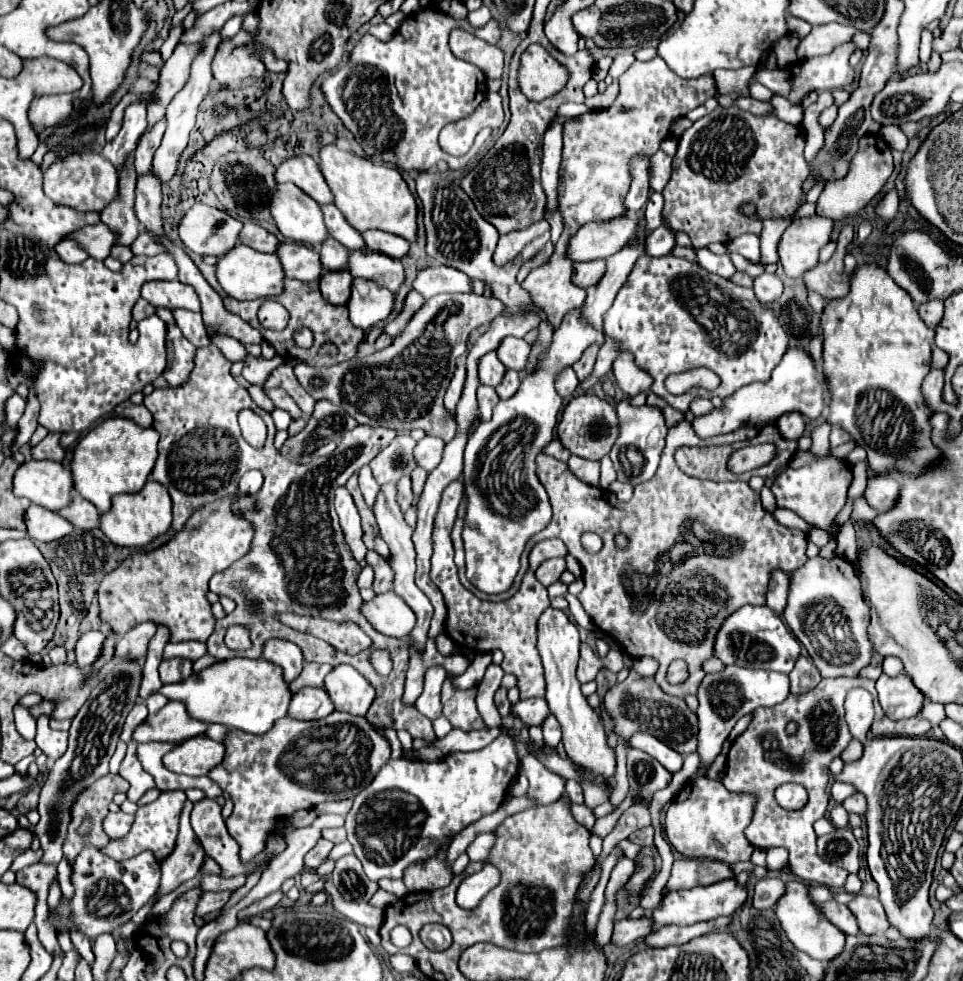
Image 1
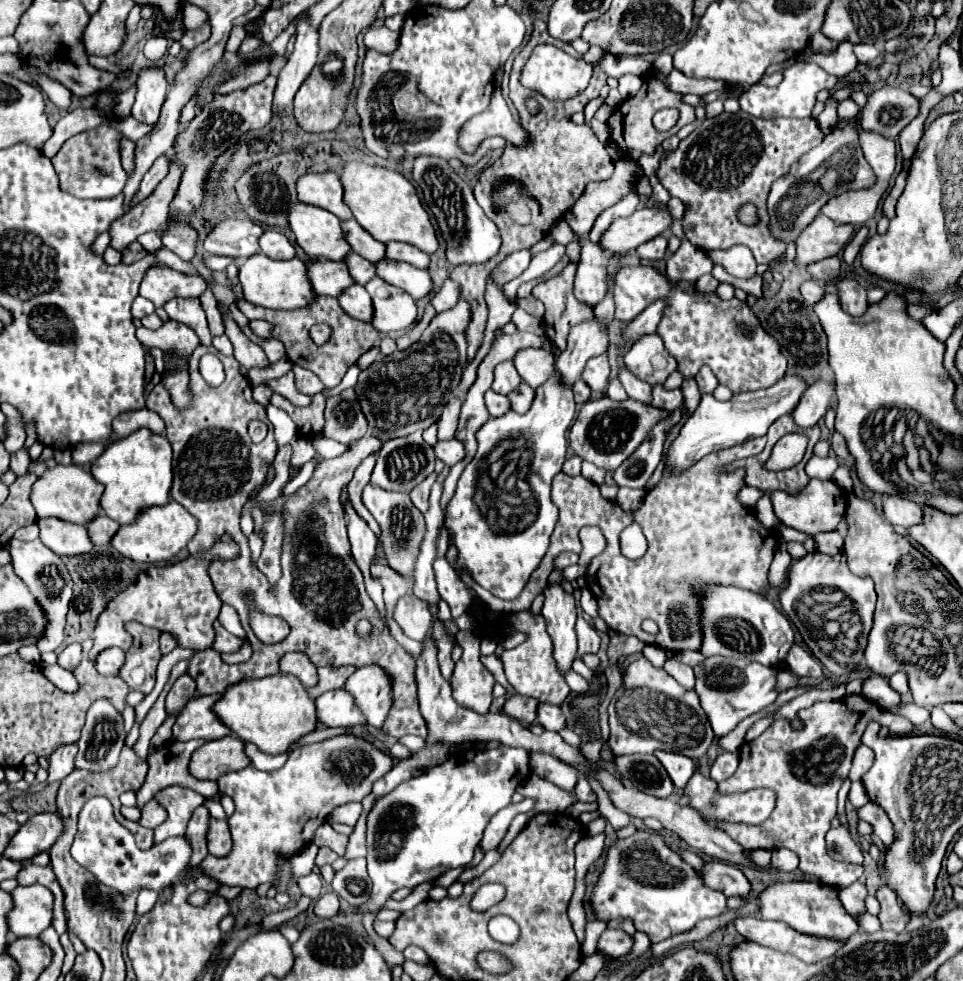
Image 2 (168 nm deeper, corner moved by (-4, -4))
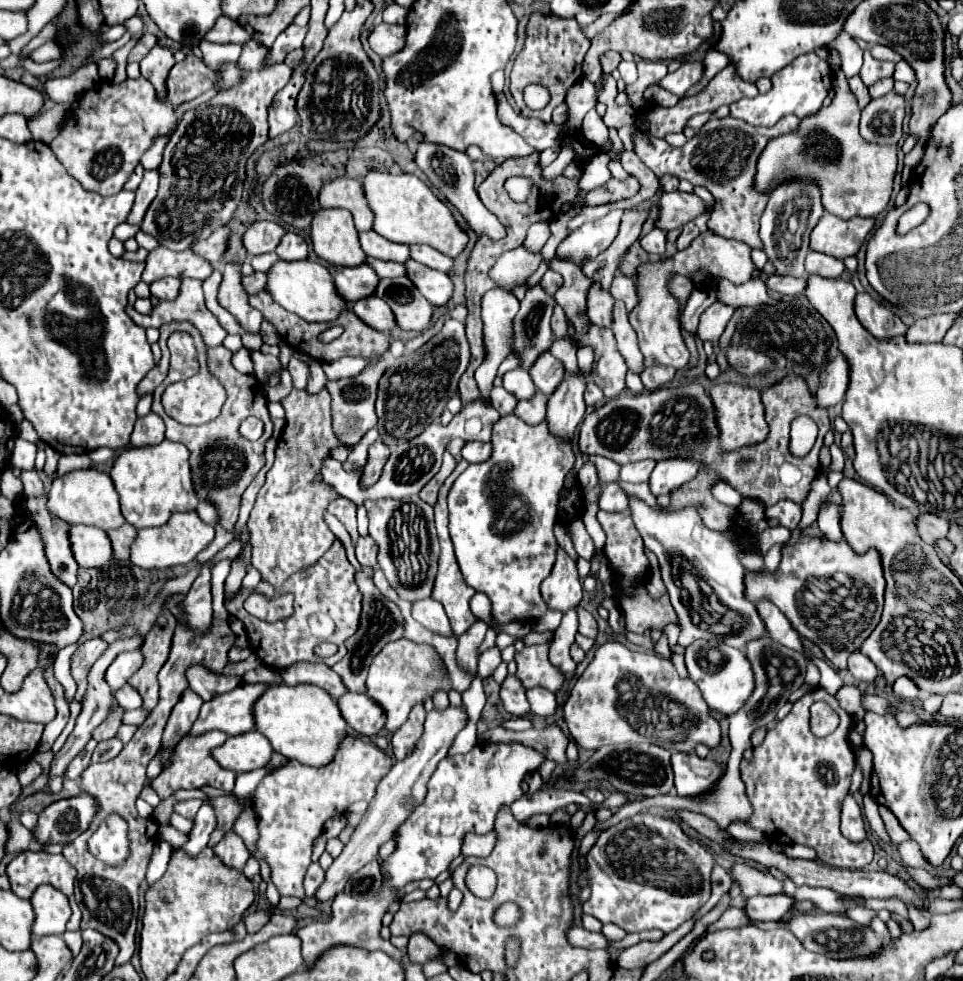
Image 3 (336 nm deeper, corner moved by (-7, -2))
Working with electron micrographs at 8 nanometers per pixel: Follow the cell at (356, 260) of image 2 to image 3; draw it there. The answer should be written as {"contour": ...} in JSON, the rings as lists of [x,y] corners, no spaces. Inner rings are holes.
{"contour":[[[367,257],[367,265],[373,267],[375,273],[379,273],[379,277],[401,277],[405,275],[405,269],[401,263],[391,263],[391,261],[381,261],[375,257]]]}

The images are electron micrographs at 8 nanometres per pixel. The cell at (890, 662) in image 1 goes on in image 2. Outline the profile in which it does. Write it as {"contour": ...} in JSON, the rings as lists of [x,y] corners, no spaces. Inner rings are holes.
{"contour":[[[896,673],[896,675],[892,675],[888,681],[890,681],[890,685],[892,685],[894,691],[898,691],[902,697],[908,697],[910,689],[908,689],[908,679],[906,679],[904,673]]]}

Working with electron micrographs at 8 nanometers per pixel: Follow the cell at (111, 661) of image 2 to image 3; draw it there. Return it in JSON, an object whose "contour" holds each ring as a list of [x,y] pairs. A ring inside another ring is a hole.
{"contour":[[[127,651],[127,653],[119,653],[115,657],[115,661],[109,665],[105,679],[109,683],[109,687],[113,691],[117,691],[119,687],[123,687],[127,683],[127,679],[139,669],[139,665],[143,663],[143,655],[141,651]]]}

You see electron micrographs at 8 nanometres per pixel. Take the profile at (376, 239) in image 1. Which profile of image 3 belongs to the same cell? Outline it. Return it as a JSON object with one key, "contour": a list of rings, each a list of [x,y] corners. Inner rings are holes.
{"contour":[[[409,245],[409,251],[411,251],[411,259],[415,259],[415,261],[419,261],[419,263],[431,267],[431,269],[437,269],[437,271],[447,273],[451,269],[451,265],[453,265],[451,257],[435,251],[429,245]]]}

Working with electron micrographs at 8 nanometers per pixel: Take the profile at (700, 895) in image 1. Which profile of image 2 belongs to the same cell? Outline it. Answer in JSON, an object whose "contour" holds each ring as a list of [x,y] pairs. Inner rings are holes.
{"contour":[[[640,829],[626,839],[618,839],[606,851],[606,863],[592,889],[590,905],[596,919],[632,919],[636,931],[646,933],[652,943],[660,943],[692,929],[700,919],[722,915],[726,895],[706,887],[690,865],[682,865],[682,857],[668,847],[660,833]]]}

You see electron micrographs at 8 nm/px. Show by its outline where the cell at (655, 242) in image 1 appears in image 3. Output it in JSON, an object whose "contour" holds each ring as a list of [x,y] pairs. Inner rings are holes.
{"contour":[[[653,229],[639,243],[649,255],[663,255],[665,253],[665,233],[661,229]]]}

